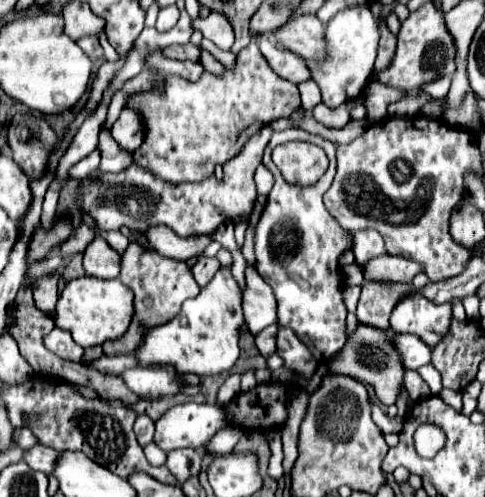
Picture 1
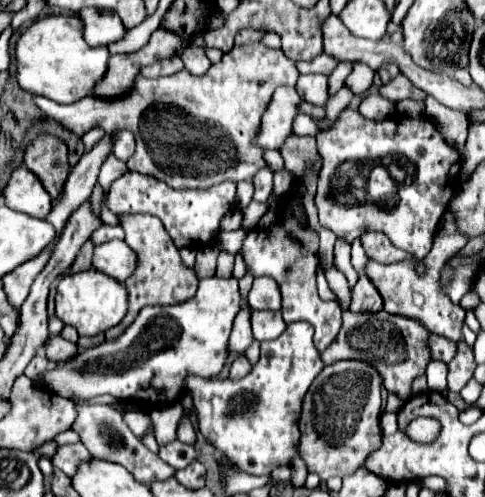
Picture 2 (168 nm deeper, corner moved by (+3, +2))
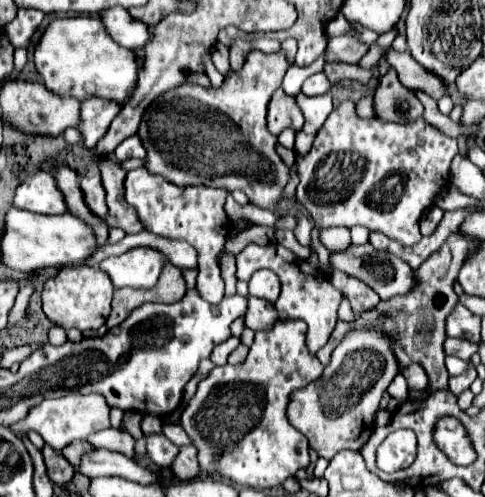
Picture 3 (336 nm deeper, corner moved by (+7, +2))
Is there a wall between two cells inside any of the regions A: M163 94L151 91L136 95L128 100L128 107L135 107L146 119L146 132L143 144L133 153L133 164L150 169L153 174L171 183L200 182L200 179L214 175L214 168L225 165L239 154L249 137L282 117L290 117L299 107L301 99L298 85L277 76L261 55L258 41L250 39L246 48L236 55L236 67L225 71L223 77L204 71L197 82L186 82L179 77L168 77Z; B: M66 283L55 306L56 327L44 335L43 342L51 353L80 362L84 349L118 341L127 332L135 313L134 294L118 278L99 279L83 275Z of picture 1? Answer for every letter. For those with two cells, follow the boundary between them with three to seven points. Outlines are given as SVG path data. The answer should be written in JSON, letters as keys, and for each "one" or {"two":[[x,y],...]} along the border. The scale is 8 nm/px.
{"A":"one","B":{"two":[[55,327],[64,329],[84,348]]}}

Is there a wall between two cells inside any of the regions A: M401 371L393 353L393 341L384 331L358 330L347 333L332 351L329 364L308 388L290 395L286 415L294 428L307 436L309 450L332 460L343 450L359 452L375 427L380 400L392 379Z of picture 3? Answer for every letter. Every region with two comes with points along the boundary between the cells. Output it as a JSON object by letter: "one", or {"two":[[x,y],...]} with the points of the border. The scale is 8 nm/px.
{"A":"one"}

